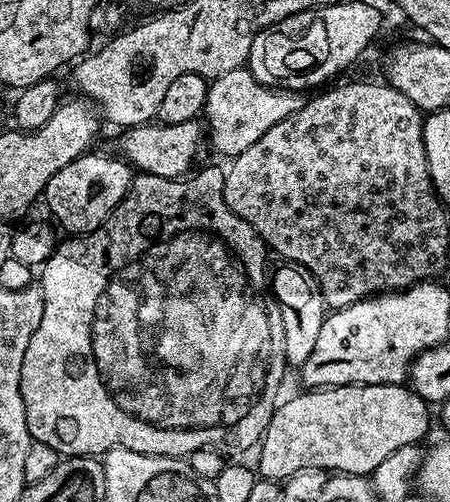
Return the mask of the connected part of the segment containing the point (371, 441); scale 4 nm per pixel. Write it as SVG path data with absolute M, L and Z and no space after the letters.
M405 383L400 385L334 385L332 389L315 389L301 392L305 393L291 398L290 401L283 402L284 400L282 400L274 408L273 414L271 415L271 423L265 428L265 436L259 442L261 454L257 457L258 466L256 465L256 468L264 480L281 483L295 476L296 473L304 473L307 469L320 469L331 473L349 473L353 477L372 475L375 467L379 467L379 463L383 463L383 459L395 455L395 451L399 451L399 447L407 447L408 445L424 442L425 432L429 429L430 406L414 389L410 389L408 384Z

